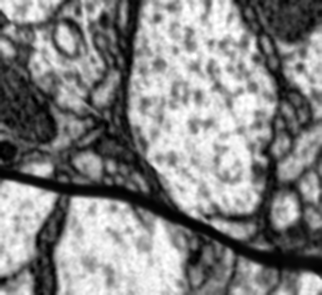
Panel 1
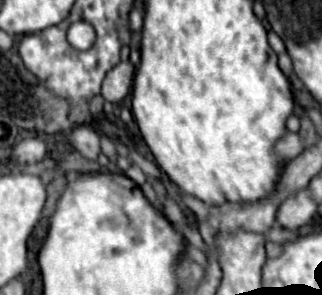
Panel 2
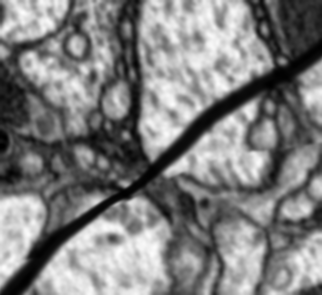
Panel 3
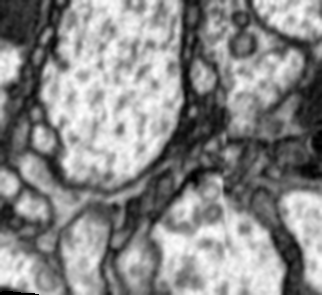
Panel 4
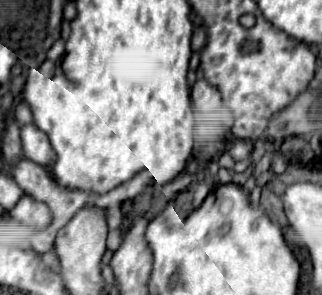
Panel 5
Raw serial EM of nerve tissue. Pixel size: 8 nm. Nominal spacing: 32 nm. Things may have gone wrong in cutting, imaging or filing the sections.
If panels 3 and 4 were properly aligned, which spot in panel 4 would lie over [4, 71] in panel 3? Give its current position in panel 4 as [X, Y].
[317, 70]

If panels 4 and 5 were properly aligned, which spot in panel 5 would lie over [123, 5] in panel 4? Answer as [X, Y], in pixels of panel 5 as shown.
[132, 21]

